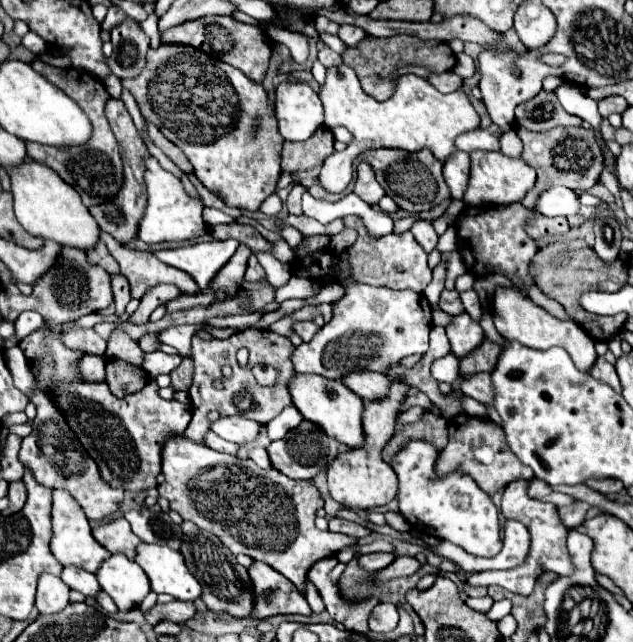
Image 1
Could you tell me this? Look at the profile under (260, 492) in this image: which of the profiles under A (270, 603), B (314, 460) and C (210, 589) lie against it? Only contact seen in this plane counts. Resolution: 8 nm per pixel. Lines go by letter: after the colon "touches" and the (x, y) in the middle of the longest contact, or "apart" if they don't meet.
A: touches (281, 574)
B: touches (289, 476)
C: touches (212, 533)

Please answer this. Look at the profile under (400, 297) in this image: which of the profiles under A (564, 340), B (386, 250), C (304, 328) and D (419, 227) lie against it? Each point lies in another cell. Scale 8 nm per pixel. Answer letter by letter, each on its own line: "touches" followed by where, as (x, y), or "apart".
A: apart
B: touches (381, 285)
C: touches (313, 337)
D: apart

